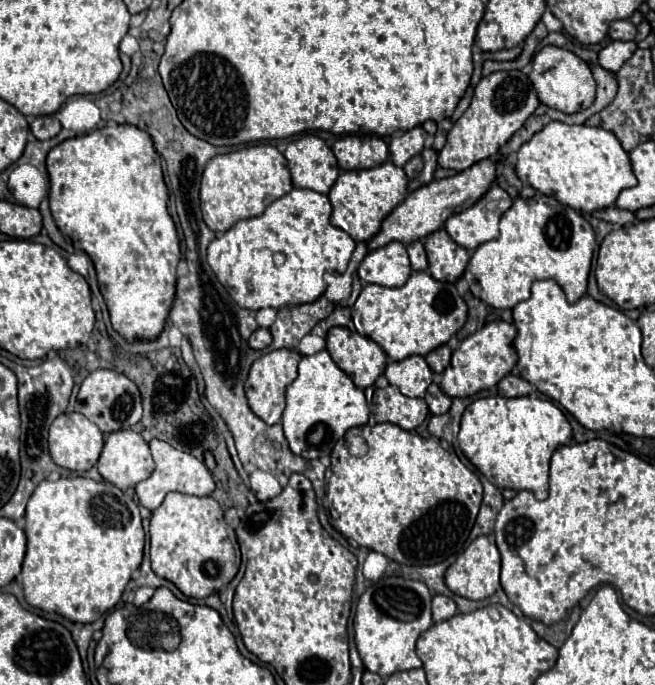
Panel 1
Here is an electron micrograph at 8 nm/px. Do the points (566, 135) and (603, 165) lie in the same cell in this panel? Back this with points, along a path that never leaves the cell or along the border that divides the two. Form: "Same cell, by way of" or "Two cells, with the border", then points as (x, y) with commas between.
Same cell, by way of (580, 154)

